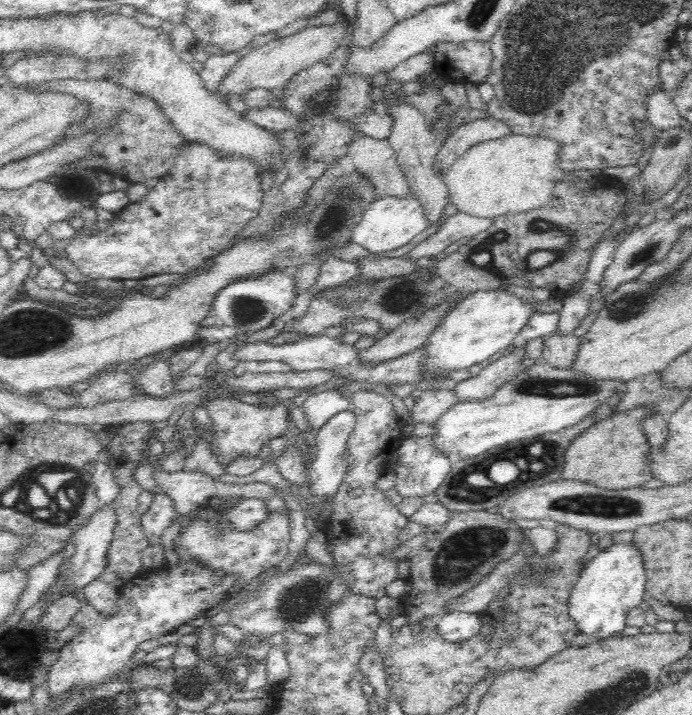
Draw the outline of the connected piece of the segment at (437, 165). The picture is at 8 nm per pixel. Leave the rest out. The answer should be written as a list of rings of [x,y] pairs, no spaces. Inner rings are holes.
[[[492,117],[464,124],[445,140],[442,148],[435,154],[433,167],[438,173],[447,170],[471,146],[510,133],[512,131],[504,121],[495,120]]]

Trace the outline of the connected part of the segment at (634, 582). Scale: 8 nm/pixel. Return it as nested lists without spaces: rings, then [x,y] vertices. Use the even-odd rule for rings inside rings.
[[[612,544],[583,568],[569,596],[570,619],[577,624],[580,633],[595,640],[622,633],[627,626],[628,614],[642,606],[646,582],[648,575],[644,569],[644,559],[634,544]]]

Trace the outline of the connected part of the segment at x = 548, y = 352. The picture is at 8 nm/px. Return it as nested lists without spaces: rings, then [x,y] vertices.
[[[556,334],[544,337],[541,359],[556,368],[569,368],[579,347],[579,338],[573,334]]]

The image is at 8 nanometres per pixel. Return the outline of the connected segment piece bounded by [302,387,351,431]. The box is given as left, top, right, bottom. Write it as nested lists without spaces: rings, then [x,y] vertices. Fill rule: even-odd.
[[[334,388],[308,396],[302,405],[309,427],[307,430],[318,430],[326,424],[335,414],[348,410],[351,398],[345,396],[342,390]]]

